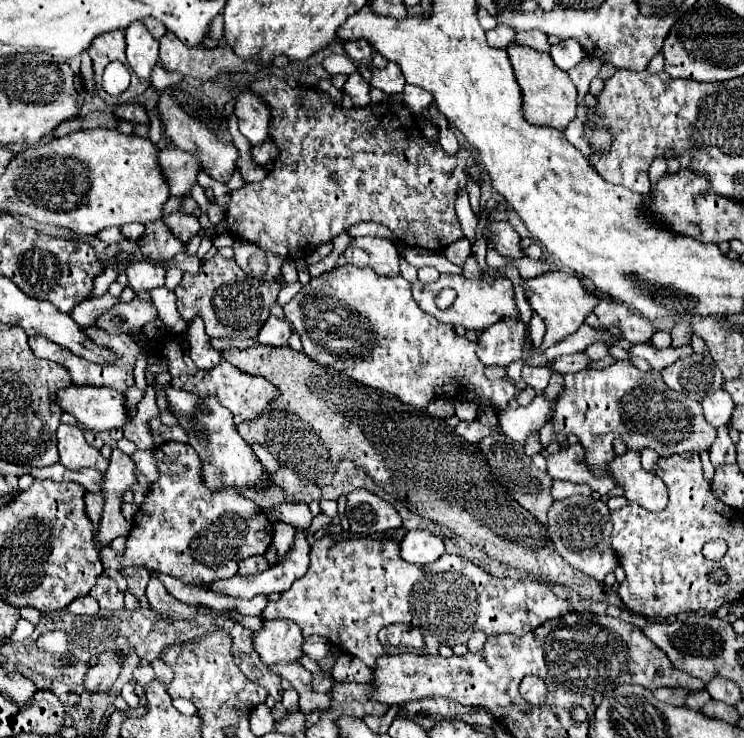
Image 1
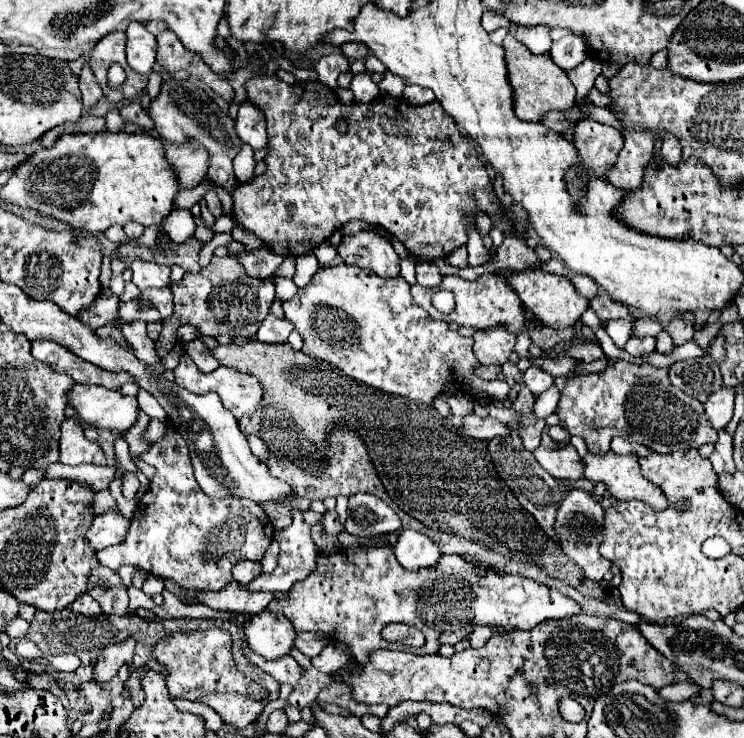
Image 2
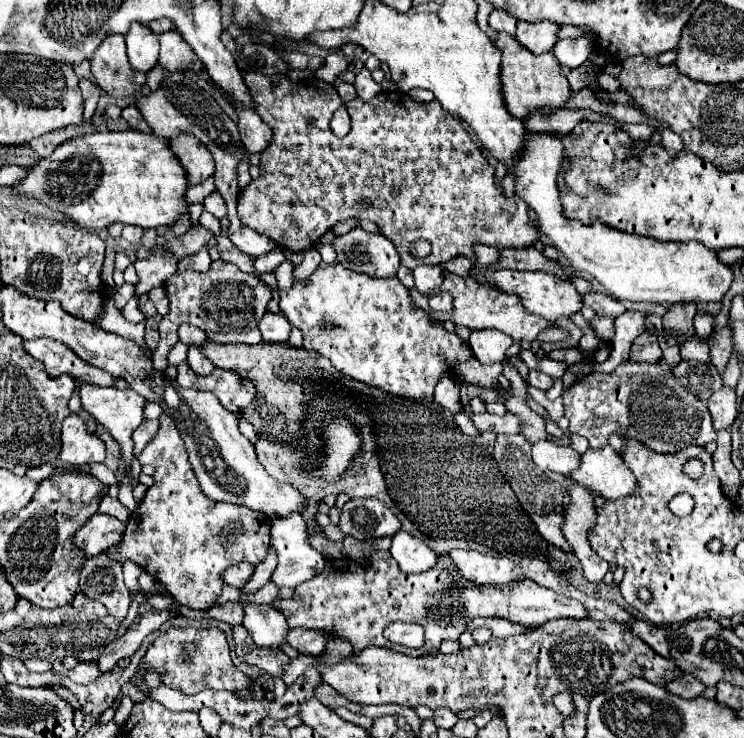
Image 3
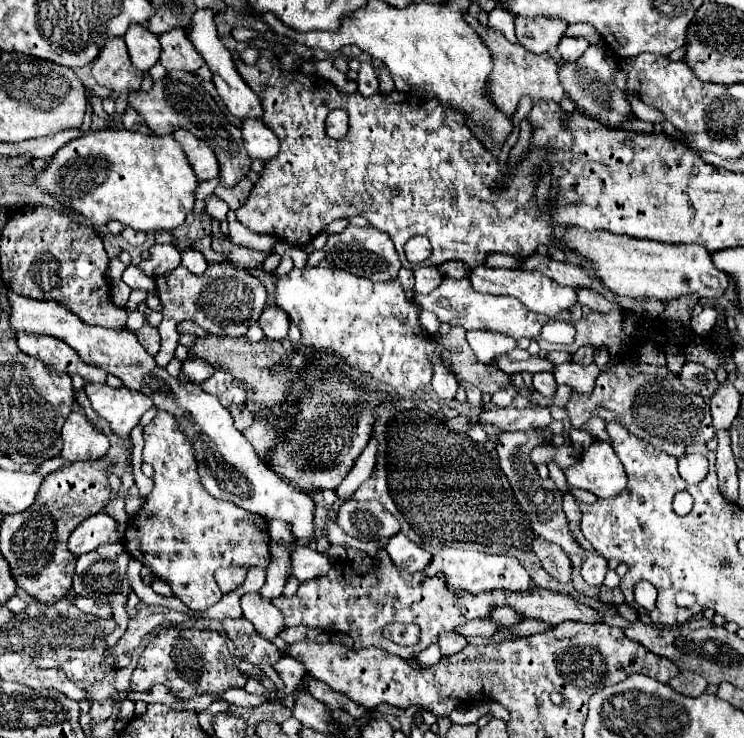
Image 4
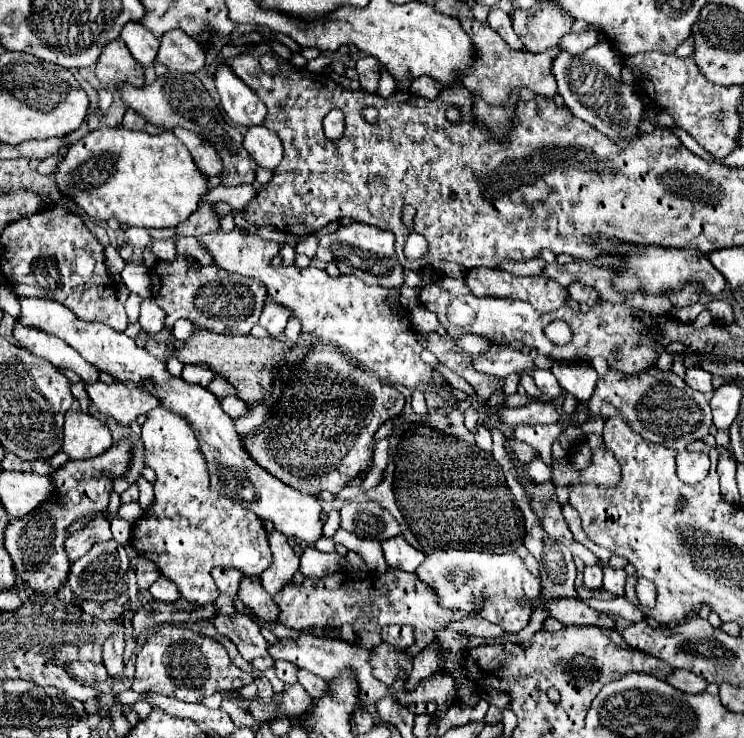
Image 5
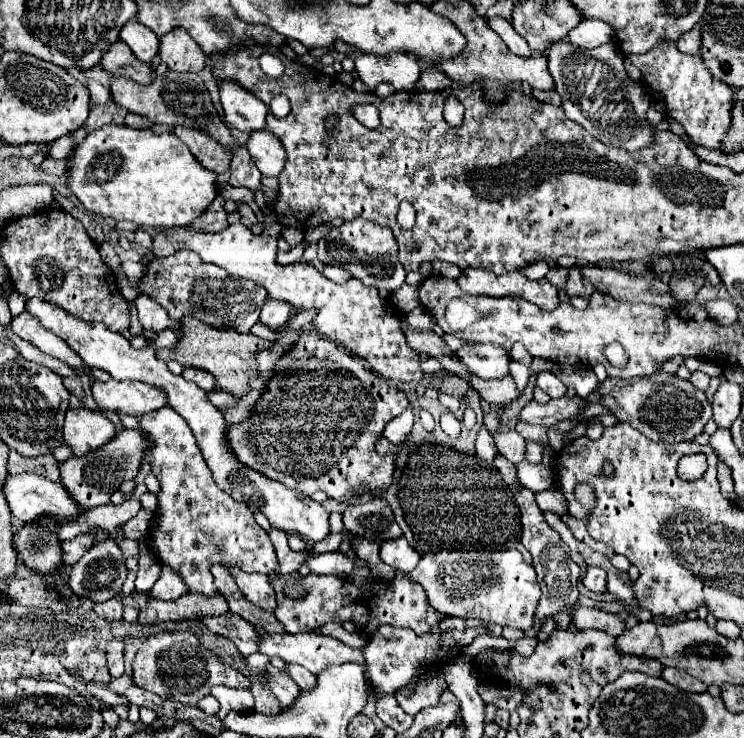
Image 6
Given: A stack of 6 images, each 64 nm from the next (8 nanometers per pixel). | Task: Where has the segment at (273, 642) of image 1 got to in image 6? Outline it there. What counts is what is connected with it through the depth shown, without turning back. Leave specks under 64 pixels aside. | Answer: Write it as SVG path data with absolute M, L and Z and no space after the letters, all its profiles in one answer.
M230 568L240 592L244 598L252 604L256 604L264 612L274 612L276 610L276 600L274 600L274 590L268 584L268 578L264 574L248 574L240 568Z

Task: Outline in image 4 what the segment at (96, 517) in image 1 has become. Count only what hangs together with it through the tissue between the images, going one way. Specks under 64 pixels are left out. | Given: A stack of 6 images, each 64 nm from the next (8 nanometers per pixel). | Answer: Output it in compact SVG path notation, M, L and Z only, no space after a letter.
M118 498L110 500L110 502L108 502L108 506L104 506L104 512L119 523L124 523L128 520L128 514L125 510L125 503L122 502L122 500L118 500Z

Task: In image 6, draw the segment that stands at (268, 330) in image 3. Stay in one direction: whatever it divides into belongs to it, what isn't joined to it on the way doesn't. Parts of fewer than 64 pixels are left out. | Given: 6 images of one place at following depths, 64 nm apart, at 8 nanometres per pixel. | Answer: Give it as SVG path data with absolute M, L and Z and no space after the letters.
M266 300L264 308L262 308L262 314L260 314L260 322L264 326L268 326L270 330L276 330L276 328L280 330L288 322L290 310L292 308L288 304L280 302L280 300Z

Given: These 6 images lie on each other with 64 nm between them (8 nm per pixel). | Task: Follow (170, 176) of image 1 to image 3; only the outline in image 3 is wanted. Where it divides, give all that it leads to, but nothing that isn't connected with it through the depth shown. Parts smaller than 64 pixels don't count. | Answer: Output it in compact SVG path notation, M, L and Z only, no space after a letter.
M178 136L170 140L170 150L186 170L188 186L196 186L214 172L214 160L208 148L194 136Z

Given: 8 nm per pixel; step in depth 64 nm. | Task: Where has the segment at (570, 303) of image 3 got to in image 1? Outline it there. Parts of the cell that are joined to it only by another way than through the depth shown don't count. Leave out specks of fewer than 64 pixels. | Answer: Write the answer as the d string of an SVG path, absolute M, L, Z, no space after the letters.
M546 272L540 274L528 282L522 282L522 288L530 300L532 310L546 322L546 336L544 342L538 348L538 354L528 358L528 365L530 366L546 366L548 360L545 359L543 352L546 348L562 342L568 334L576 332L588 314L592 314L592 310L596 308L596 304L600 304L600 298L592 292L588 292L582 284L582 280L576 274L570 272Z

